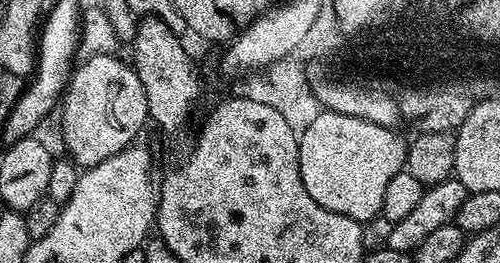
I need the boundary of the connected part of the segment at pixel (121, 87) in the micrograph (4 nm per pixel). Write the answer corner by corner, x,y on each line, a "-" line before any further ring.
112,53
95,55
92,59
79,62
73,68
68,78
68,87
62,94
63,109
64,114
60,117
60,133
64,136
64,145
68,148
67,156
71,164
81,170
94,167
102,163
102,159
110,159
110,155
127,149
139,138
136,136
143,131
144,124
149,124
150,121
142,79
138,79
136,70
127,60
119,61

